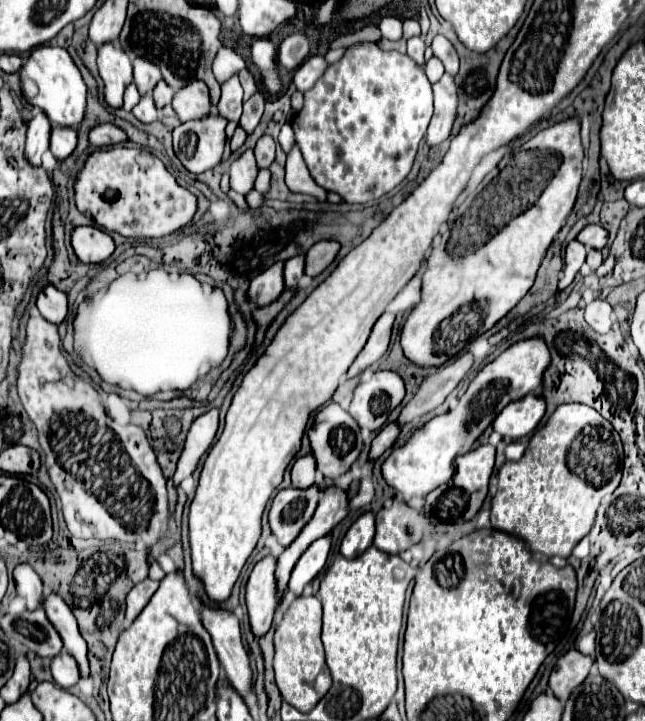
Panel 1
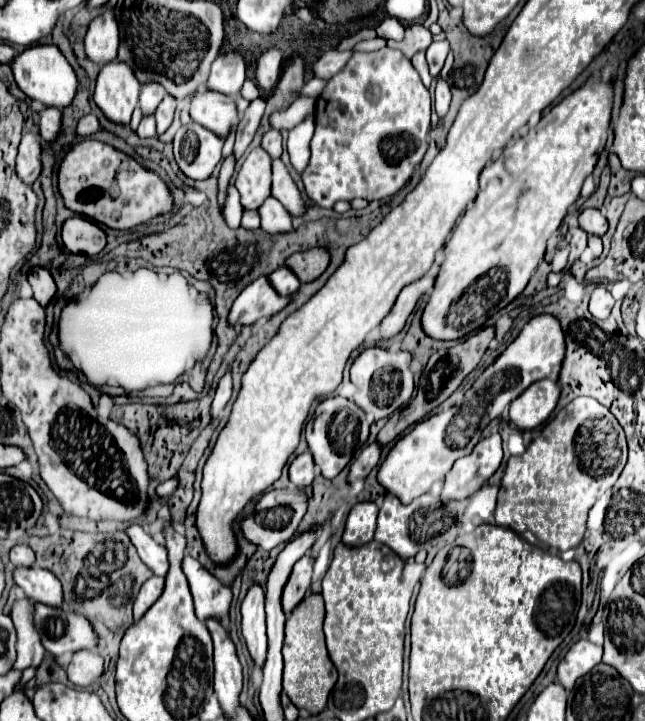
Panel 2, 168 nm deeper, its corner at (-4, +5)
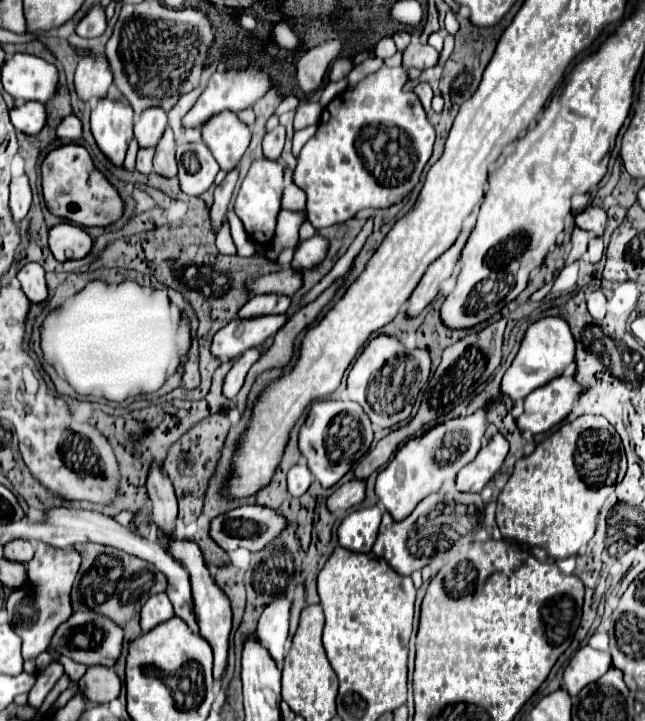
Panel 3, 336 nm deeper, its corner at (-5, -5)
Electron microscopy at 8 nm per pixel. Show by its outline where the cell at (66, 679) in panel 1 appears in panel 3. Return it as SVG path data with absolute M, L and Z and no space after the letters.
M89 666L79 680L79 690L87 696L87 700L107 704L109 700L119 696L121 680L113 668Z

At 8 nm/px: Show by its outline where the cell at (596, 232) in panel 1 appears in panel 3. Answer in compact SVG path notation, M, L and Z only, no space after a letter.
M589 206L581 214L575 216L575 224L581 230L587 230L591 236L603 236L605 224L607 224L607 214L599 206Z

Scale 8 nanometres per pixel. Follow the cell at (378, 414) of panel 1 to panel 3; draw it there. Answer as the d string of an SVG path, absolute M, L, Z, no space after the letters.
M377 336L365 346L365 350L359 354L349 370L349 398L365 410L375 426L391 428L411 416L417 392L423 388L423 382L429 376L429 368L431 360L425 350L415 350L407 354L405 346L399 340L391 336Z

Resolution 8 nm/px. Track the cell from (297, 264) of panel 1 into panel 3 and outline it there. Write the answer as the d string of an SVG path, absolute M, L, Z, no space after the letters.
M255 294L249 302L239 310L241 318L263 316L263 314L283 314L291 306L291 298L283 294Z

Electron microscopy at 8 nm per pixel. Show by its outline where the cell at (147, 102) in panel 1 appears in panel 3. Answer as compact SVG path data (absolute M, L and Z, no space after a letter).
M141 148L139 154L137 154L137 170L143 172L143 174L149 174L153 168L151 168L151 158L153 158L153 148Z

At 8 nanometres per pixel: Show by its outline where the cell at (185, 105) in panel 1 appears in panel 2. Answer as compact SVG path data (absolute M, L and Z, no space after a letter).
M200 88L194 96L190 104L190 116L194 122L198 122L200 126L224 140L230 134L230 130L236 128L240 122L236 100L226 94L208 92L206 88Z

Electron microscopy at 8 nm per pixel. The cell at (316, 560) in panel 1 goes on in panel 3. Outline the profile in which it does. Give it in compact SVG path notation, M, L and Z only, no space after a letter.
M275 598L261 614L257 626L257 640L265 644L275 662L283 660L285 646L289 638L289 616L291 616L291 598Z

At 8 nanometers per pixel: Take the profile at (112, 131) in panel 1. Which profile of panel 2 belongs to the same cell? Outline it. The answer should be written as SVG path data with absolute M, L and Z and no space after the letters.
M84 114L80 120L78 120L78 126L76 126L76 134L78 136L90 136L94 132L100 130L100 124L96 120L94 114Z

